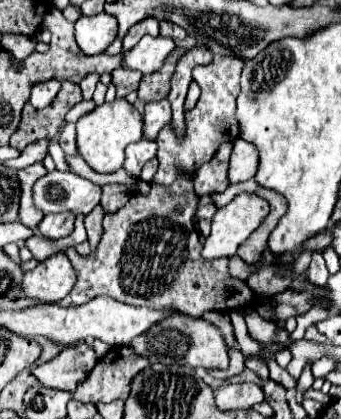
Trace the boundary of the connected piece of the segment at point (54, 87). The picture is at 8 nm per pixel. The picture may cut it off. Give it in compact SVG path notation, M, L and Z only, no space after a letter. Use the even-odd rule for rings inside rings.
M57 80L41 82L39 86L31 88L29 104L31 104L33 108L37 108L37 110L43 110L45 106L49 106L49 104L55 100L55 96L57 96L57 92L59 92L59 88L61 88L61 82L57 82Z

